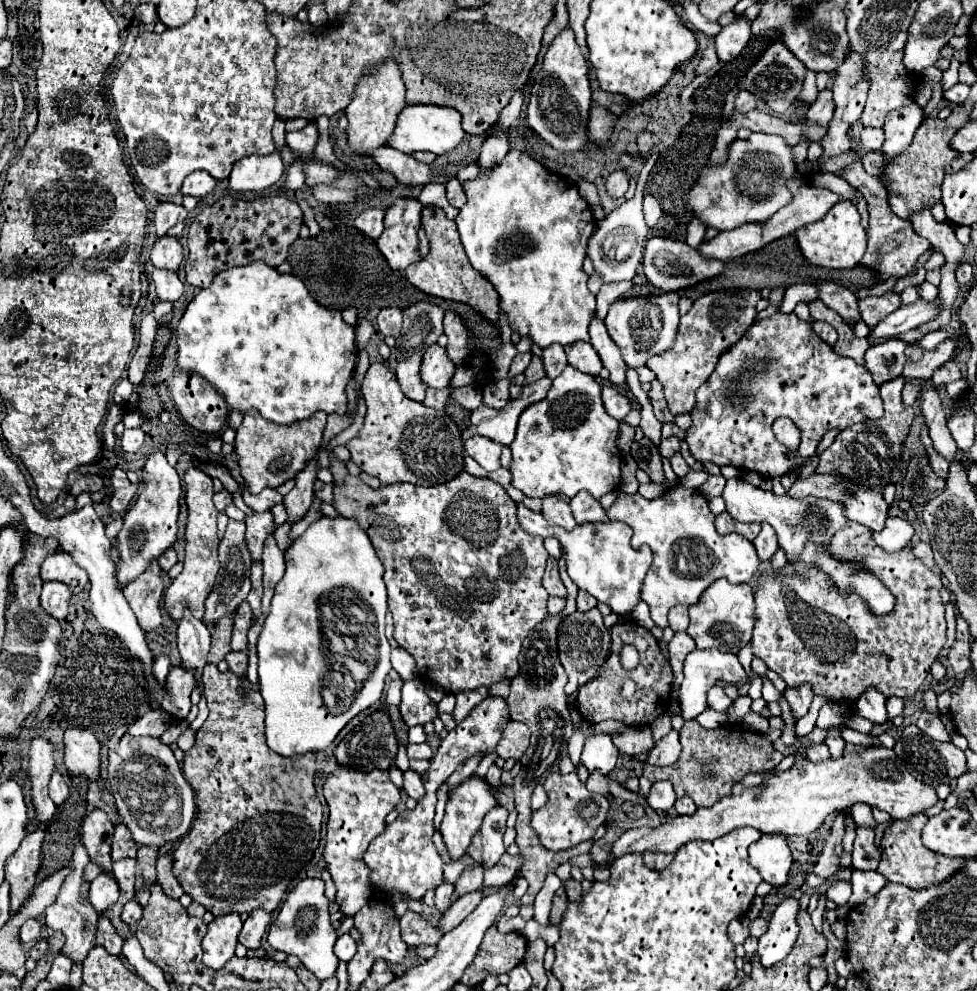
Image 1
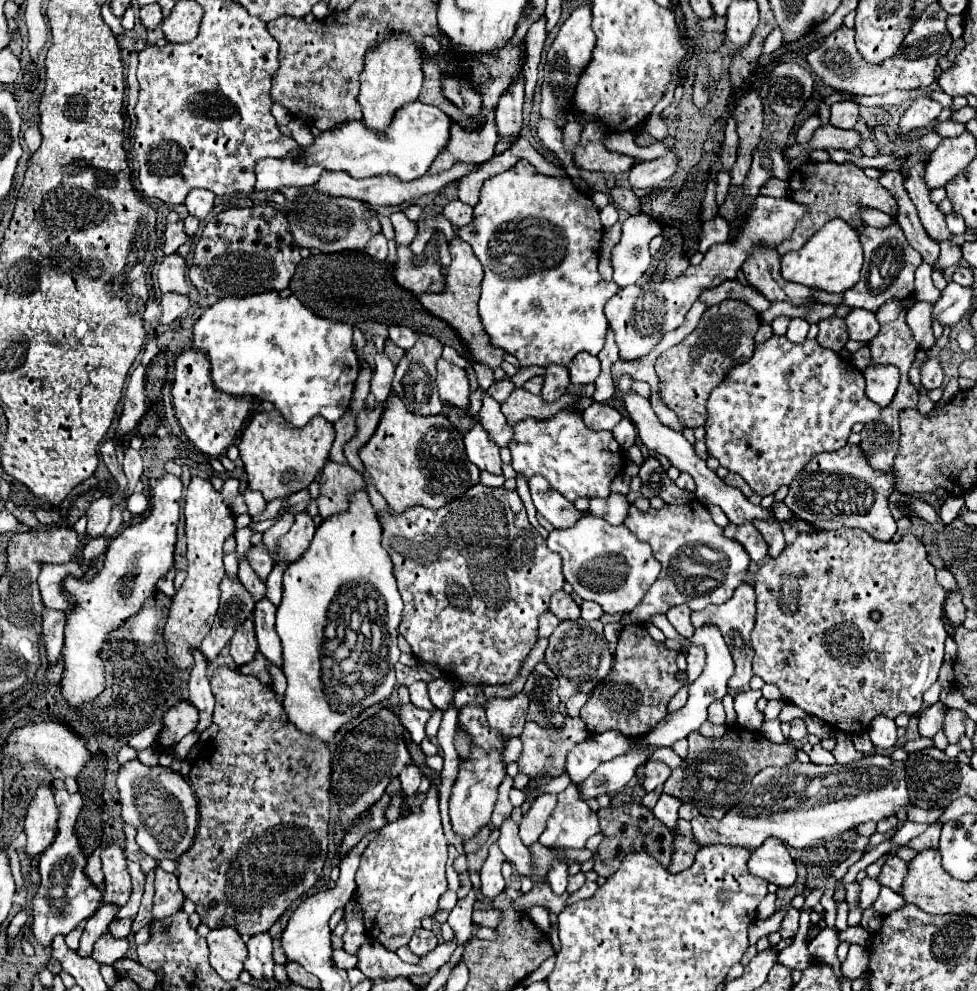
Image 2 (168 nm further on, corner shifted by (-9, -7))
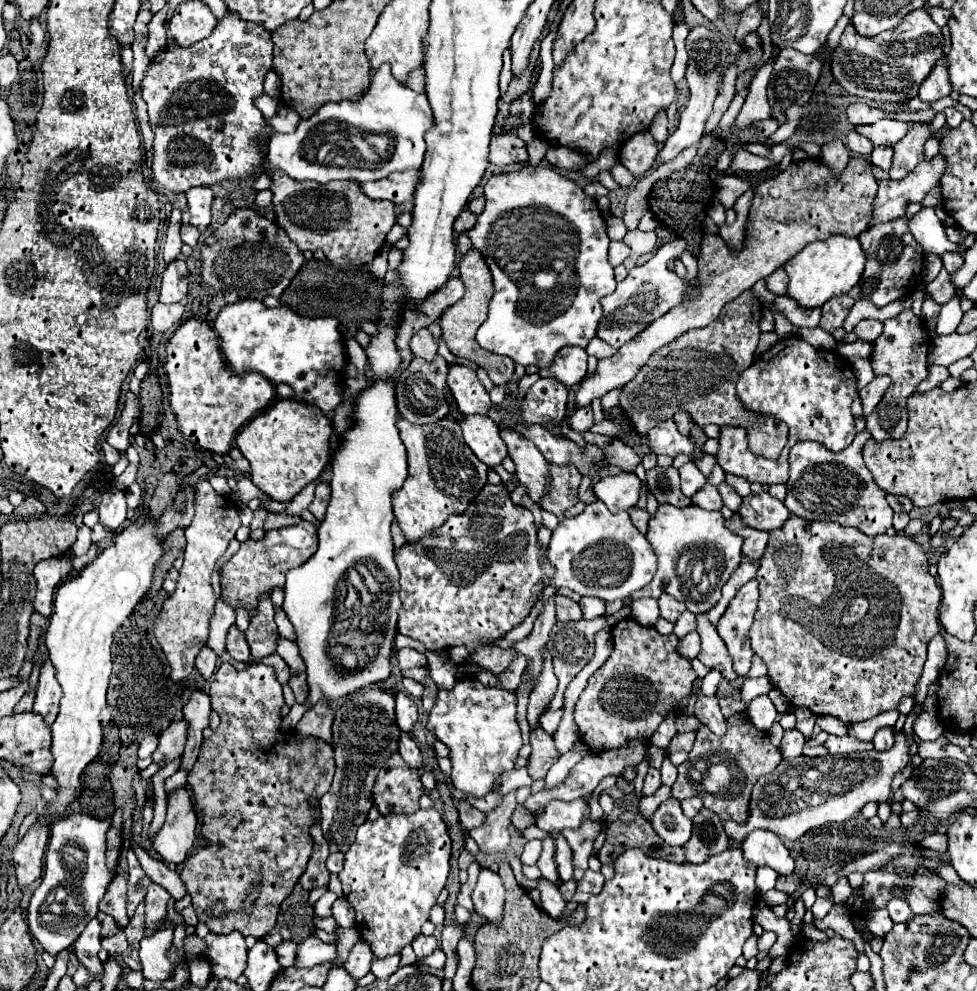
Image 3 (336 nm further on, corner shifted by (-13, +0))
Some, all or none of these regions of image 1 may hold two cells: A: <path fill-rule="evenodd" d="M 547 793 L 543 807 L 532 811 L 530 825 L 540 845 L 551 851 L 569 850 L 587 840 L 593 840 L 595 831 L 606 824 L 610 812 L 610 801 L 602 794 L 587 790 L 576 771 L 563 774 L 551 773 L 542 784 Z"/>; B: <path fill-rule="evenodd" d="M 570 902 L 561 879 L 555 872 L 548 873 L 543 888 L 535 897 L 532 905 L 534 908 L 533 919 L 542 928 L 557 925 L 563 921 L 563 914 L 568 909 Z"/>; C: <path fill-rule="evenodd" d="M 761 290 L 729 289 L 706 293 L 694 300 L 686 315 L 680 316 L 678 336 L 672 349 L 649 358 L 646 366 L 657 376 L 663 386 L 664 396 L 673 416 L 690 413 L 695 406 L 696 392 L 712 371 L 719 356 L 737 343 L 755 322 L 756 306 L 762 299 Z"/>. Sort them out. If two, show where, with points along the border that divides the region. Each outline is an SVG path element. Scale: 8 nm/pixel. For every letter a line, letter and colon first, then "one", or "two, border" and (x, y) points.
A: one
B: two, border (563, 887), (561, 886), (555, 892), (552, 900), (549, 913), (551, 924)
C: one

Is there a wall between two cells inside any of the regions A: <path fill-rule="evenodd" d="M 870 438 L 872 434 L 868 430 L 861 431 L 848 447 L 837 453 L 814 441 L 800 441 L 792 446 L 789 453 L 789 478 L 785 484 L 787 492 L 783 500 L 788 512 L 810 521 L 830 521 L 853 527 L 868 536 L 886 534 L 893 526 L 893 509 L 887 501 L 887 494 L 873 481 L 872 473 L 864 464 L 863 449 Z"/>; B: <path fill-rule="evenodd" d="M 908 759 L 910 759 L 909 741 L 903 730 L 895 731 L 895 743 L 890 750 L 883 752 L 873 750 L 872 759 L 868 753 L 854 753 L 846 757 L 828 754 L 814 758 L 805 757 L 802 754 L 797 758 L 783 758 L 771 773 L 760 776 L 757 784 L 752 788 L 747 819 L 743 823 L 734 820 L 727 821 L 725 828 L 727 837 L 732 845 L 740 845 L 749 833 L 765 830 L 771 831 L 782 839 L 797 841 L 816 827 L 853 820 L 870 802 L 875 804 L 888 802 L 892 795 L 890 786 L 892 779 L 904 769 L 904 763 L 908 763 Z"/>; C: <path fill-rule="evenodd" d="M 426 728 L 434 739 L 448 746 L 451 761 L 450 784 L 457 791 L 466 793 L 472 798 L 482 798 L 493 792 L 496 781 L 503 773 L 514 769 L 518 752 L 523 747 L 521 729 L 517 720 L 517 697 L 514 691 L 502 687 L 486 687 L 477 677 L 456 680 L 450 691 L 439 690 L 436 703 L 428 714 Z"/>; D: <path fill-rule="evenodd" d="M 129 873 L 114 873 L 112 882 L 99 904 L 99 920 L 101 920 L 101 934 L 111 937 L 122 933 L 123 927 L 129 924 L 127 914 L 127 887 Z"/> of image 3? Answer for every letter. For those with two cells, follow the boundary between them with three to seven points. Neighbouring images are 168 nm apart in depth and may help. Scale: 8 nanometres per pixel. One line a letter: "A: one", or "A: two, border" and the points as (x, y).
A: one
B: one
C: one
D: two, border (100, 914), (109, 915), (122, 928)

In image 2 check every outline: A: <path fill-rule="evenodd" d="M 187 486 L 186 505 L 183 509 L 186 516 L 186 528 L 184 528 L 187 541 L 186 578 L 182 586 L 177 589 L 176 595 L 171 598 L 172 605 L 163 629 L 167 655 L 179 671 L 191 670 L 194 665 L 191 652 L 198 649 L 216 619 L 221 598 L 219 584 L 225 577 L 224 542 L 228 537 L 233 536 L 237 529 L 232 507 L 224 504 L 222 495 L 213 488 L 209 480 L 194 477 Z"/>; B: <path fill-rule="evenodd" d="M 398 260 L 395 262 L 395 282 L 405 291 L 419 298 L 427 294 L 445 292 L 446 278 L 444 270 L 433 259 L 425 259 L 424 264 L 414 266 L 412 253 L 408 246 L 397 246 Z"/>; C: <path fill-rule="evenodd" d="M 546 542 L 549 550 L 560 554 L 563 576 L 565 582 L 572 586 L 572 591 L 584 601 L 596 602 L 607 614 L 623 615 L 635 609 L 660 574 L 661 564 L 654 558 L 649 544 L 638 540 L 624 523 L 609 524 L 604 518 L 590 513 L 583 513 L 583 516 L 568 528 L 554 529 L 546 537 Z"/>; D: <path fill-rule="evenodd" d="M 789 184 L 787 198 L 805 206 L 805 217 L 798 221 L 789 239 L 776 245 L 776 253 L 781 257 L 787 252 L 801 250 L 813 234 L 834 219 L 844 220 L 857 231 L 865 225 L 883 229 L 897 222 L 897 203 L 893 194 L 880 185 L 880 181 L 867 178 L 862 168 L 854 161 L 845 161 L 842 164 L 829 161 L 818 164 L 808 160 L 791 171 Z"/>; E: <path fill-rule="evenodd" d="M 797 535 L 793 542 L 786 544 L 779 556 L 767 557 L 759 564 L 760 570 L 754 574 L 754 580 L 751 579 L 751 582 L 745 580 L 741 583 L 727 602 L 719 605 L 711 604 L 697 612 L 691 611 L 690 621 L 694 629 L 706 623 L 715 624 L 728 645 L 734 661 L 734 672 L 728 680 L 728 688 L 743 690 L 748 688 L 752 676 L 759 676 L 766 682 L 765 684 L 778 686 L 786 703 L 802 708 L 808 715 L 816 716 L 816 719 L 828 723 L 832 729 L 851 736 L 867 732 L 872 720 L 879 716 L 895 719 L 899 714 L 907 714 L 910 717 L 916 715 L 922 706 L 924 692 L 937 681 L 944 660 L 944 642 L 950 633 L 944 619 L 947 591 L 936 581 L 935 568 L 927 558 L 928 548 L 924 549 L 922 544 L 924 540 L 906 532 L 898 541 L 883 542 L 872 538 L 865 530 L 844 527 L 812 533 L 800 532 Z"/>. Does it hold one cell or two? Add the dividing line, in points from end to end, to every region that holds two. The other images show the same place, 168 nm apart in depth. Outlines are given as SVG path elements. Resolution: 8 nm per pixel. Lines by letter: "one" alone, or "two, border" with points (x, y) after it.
A: one
B: one
C: one
D: two, border (894, 216), (881, 210), (864, 207), (861, 212), (865, 224)
E: two, border (751, 581), (756, 608), (754, 625), (750, 632), (754, 674)

